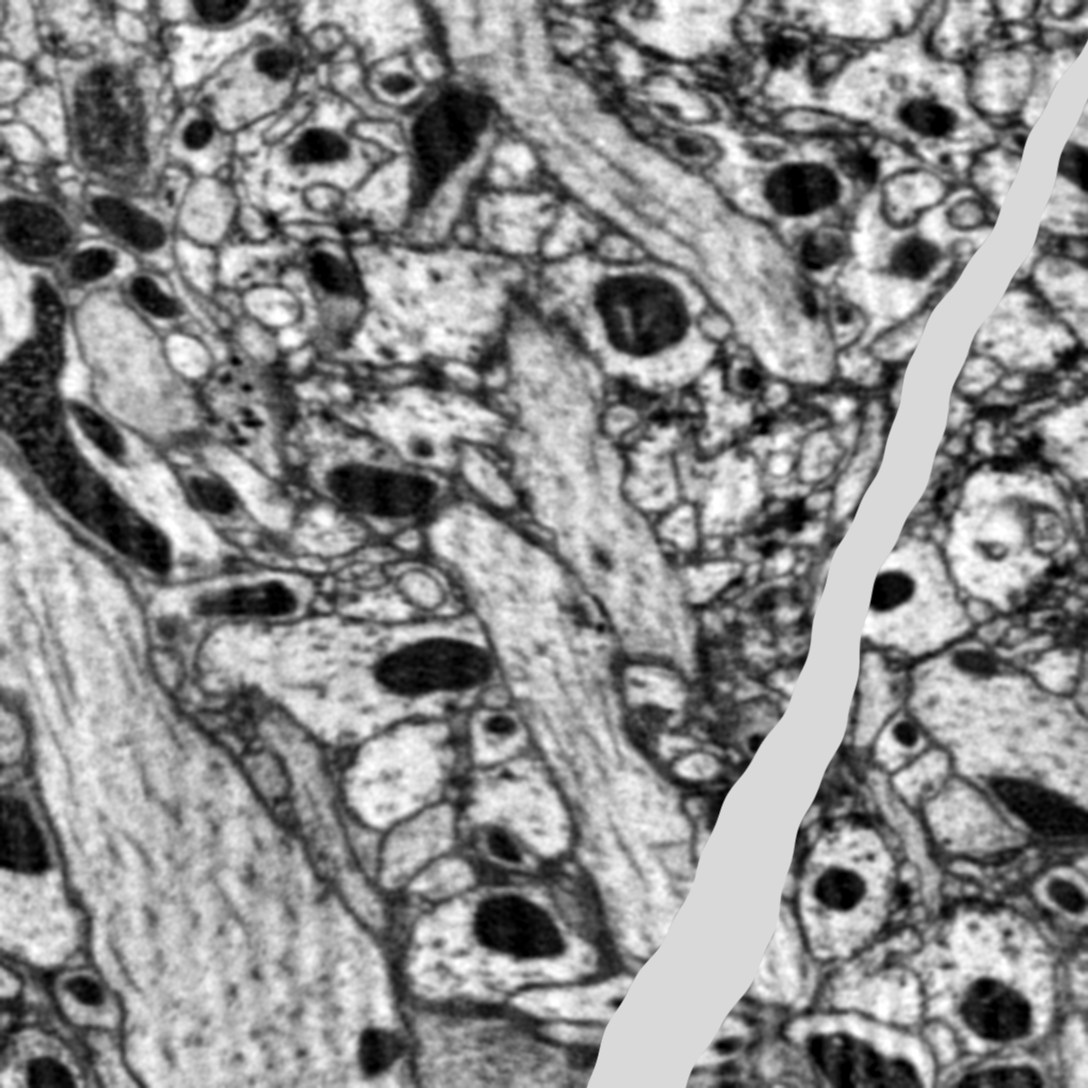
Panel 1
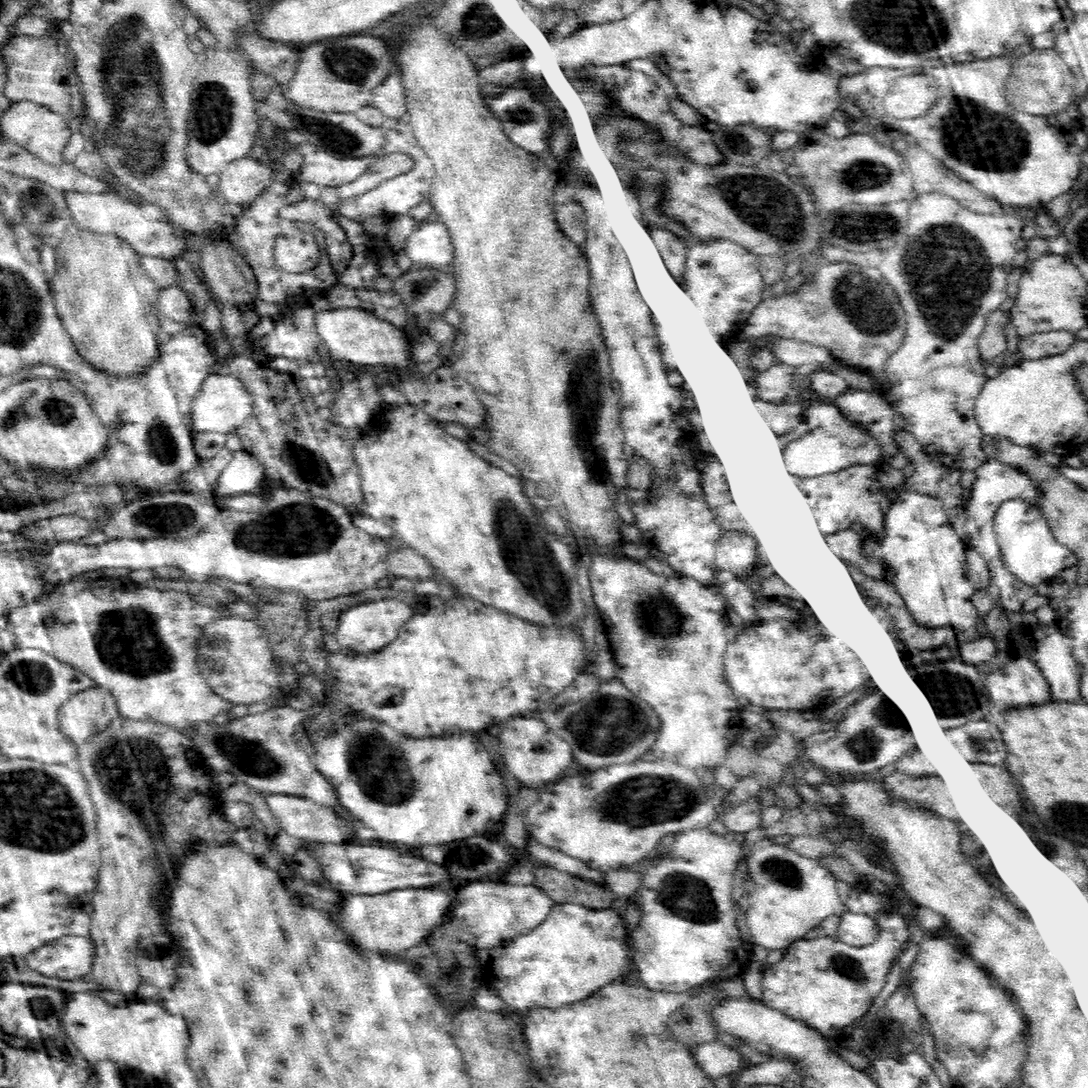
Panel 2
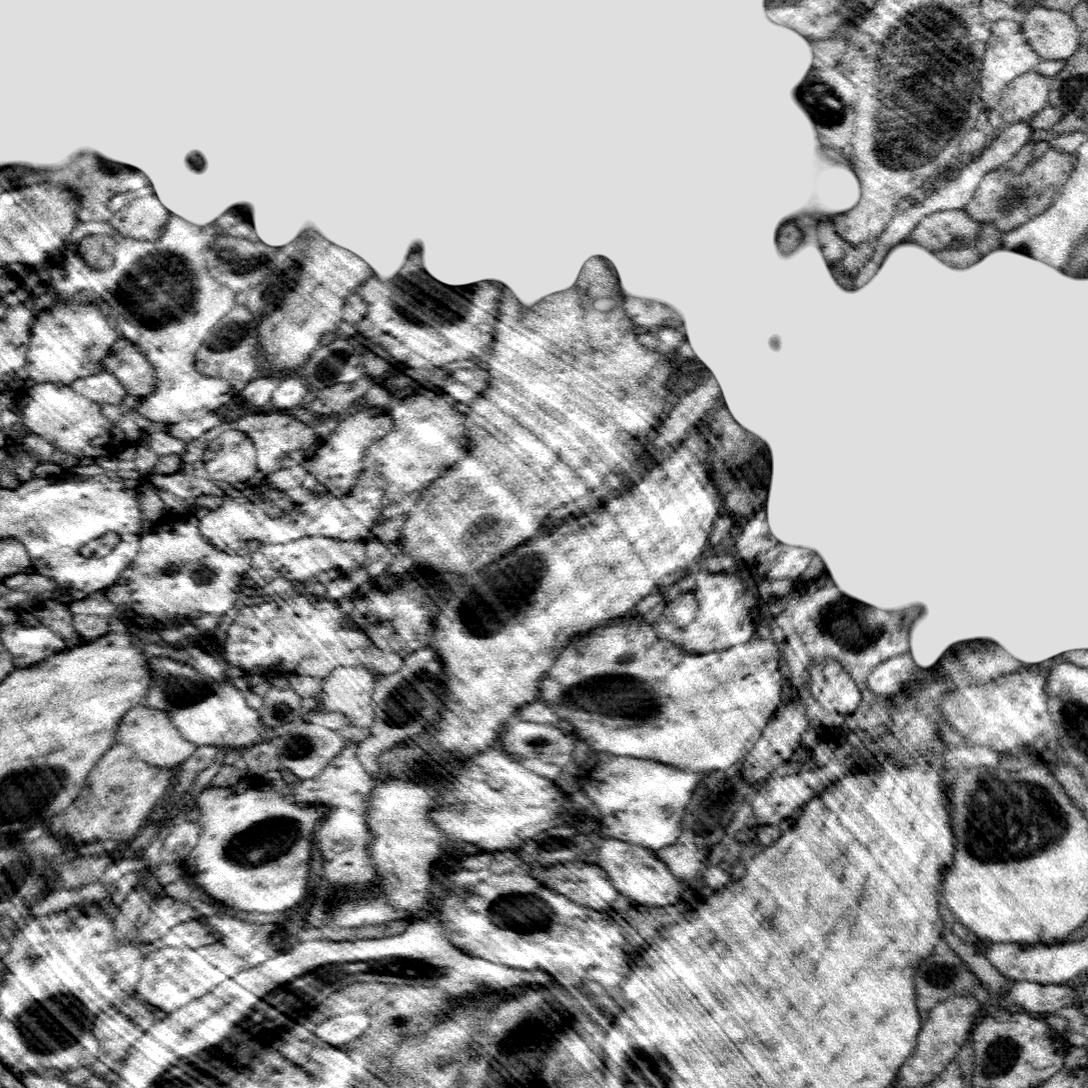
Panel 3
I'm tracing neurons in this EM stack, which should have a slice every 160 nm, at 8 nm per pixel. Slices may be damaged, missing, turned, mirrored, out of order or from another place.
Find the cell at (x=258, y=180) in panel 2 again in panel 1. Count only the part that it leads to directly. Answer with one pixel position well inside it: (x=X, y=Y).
(x=209, y=207)

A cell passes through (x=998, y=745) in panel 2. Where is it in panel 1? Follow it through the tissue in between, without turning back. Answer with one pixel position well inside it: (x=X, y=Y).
(x=922, y=778)

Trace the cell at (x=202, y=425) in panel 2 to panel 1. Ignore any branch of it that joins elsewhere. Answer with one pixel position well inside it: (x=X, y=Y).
(x=190, y=360)

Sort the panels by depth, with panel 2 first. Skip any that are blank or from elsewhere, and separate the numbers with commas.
2, 3, 1

